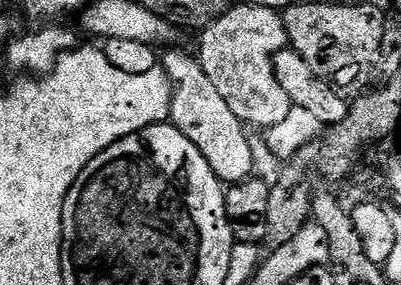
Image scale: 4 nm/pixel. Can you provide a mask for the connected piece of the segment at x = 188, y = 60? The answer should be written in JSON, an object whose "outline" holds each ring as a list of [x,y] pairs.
{"outline":[[[168,49],[162,55],[162,69],[172,82],[172,114],[170,122],[177,127],[185,137],[194,141],[198,153],[206,157],[206,165],[214,169],[216,178],[221,184],[240,183],[253,174],[252,166],[256,159],[252,156],[252,143],[248,140],[245,124],[222,101],[222,93],[210,82],[210,77],[202,69],[199,58],[195,54],[187,55],[184,51]]]}

